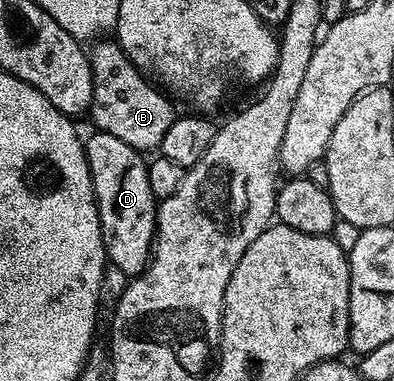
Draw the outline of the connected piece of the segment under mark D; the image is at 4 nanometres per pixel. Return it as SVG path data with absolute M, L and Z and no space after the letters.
M93 130L91 134L92 136L84 139L84 152L94 185L96 208L108 261L124 277L135 277L147 267L152 253L152 241L156 237L158 200L150 185L148 165L145 156L126 145L126 141L118 141L118 137L110 137L110 133L105 131Z

